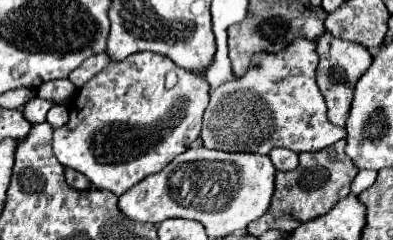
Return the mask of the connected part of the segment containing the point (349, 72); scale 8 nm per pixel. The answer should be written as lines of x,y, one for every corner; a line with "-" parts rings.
324,33
318,39
318,55
320,55
320,63
316,69
316,81
320,87
320,93
326,99
328,105
328,119
330,123
344,127
346,119
348,119
348,111
350,111
350,103
352,103
352,95
354,95
354,87
358,83
358,79
366,73
366,69
372,63
372,55
366,47
356,45
352,41
342,41
330,33

